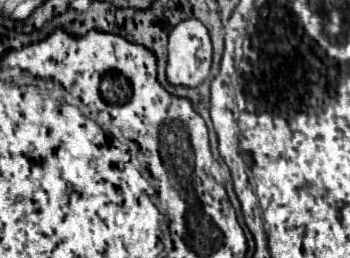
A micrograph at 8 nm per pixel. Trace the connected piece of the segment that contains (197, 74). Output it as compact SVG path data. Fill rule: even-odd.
M185 19L168 37L167 75L175 85L197 87L211 69L213 45L207 27L197 19Z

